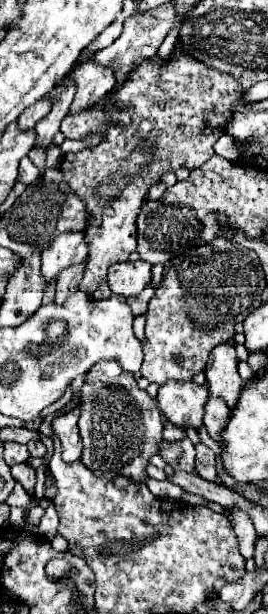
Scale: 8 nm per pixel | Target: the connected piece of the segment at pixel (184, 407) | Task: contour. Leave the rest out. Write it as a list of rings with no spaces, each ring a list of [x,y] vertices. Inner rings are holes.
[[[168,380],[166,384],[160,386],[158,390],[158,406],[160,410],[166,414],[166,418],[174,424],[174,426],[182,426],[182,428],[194,428],[194,430],[200,430],[204,424],[202,424],[202,418],[204,418],[204,404],[208,402],[208,388],[206,386],[196,386],[194,382],[174,382],[174,380]]]

